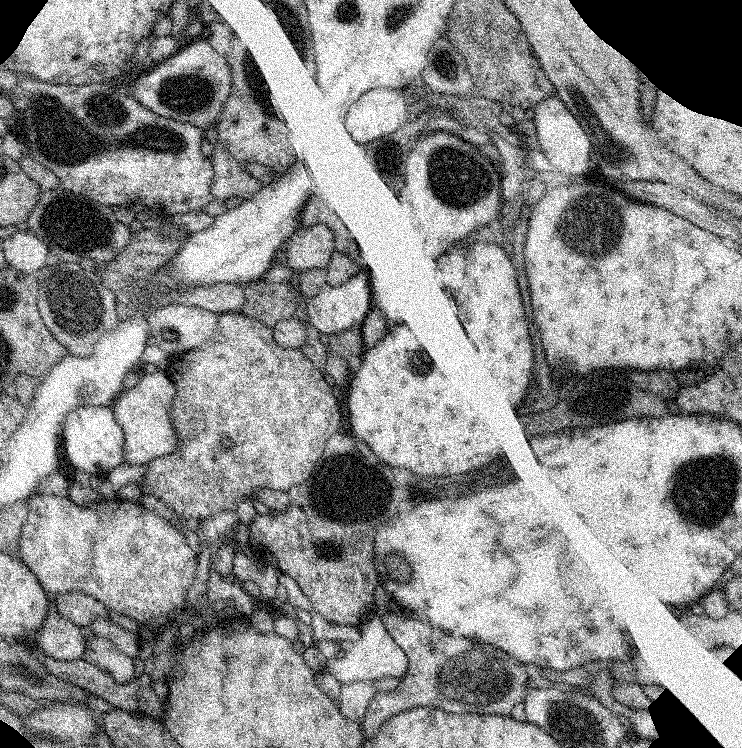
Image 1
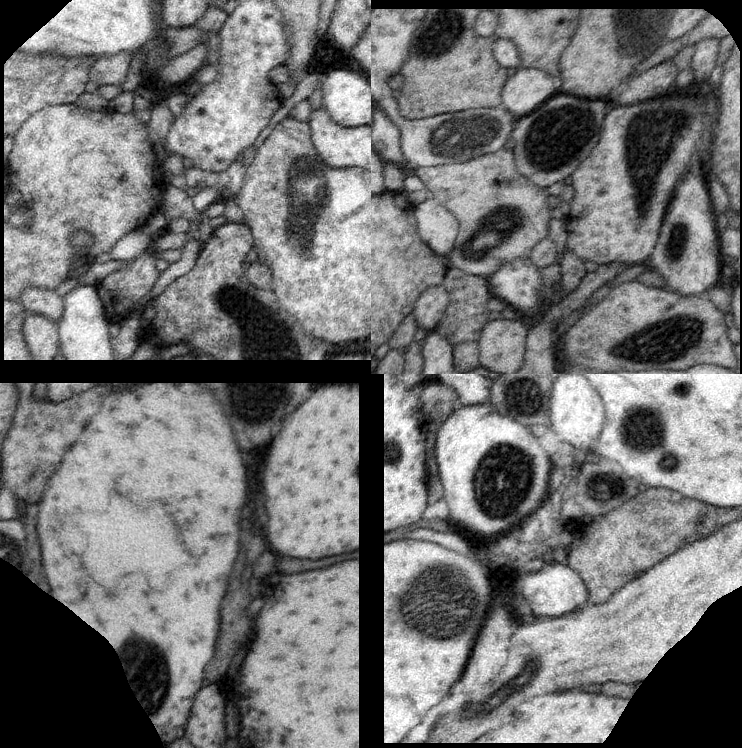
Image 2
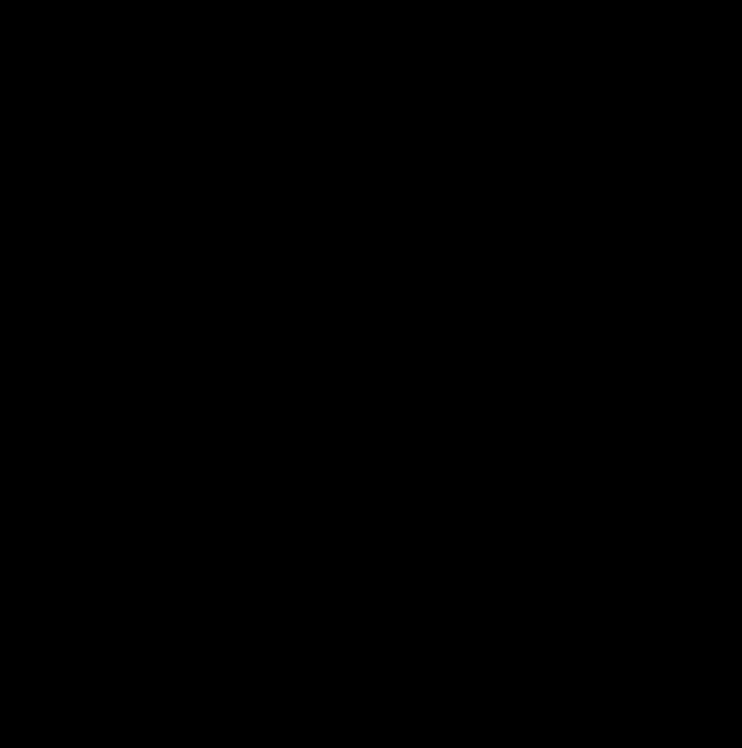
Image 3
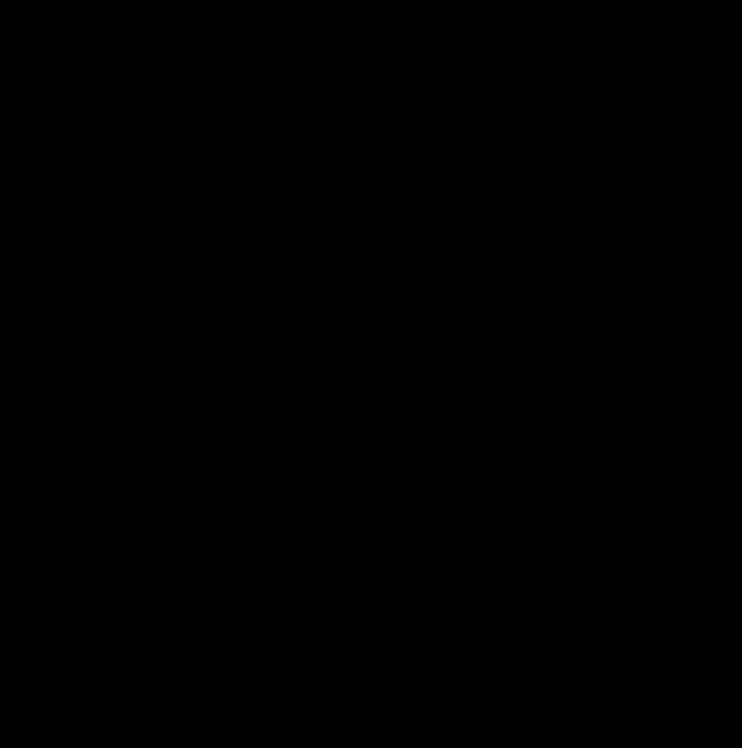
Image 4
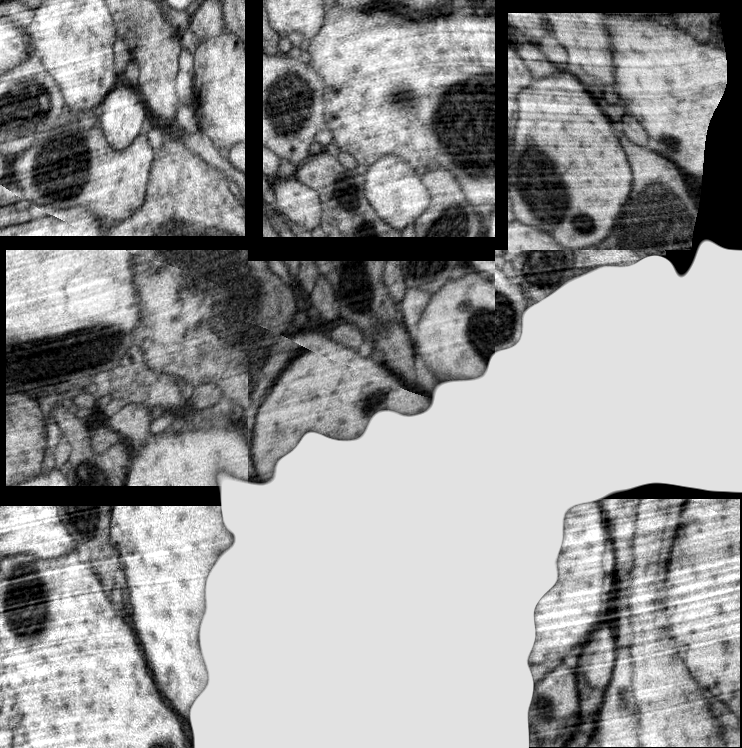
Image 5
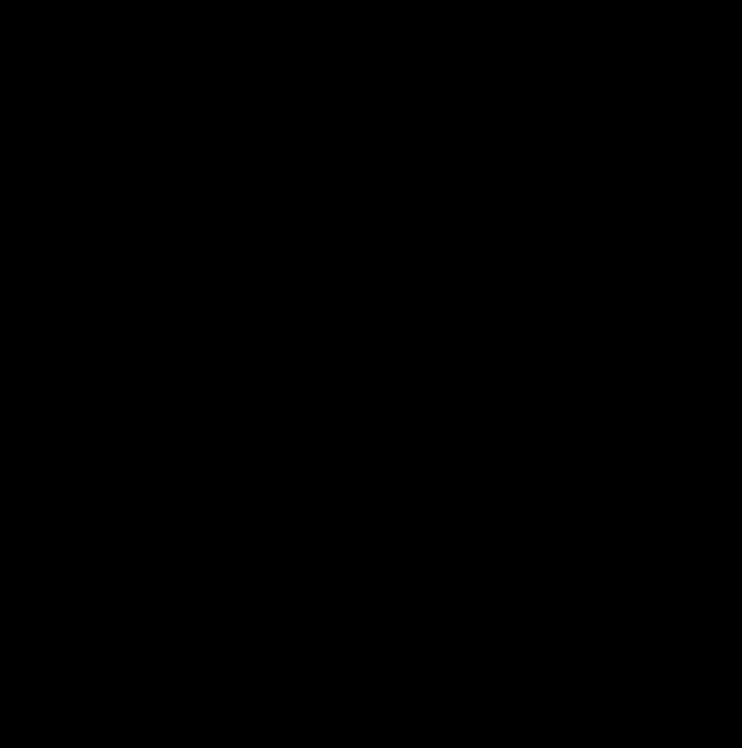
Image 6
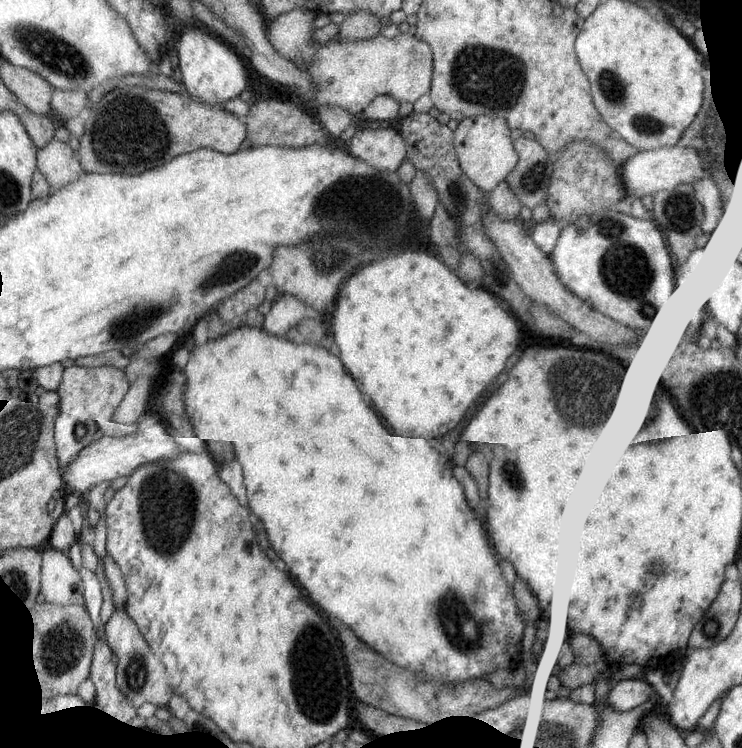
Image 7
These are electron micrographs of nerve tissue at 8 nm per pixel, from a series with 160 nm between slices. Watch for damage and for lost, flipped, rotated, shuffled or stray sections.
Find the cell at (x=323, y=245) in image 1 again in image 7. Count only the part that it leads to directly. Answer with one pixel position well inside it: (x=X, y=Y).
(x=483, y=147)

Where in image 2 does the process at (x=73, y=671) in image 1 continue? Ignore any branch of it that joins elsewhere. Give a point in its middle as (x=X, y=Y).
(x=112, y=71)

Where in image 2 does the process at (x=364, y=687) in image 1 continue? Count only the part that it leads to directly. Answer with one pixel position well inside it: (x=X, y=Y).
(x=50, y=304)

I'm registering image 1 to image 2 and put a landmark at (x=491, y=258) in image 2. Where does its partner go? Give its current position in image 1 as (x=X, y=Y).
(x=228, y=267)

